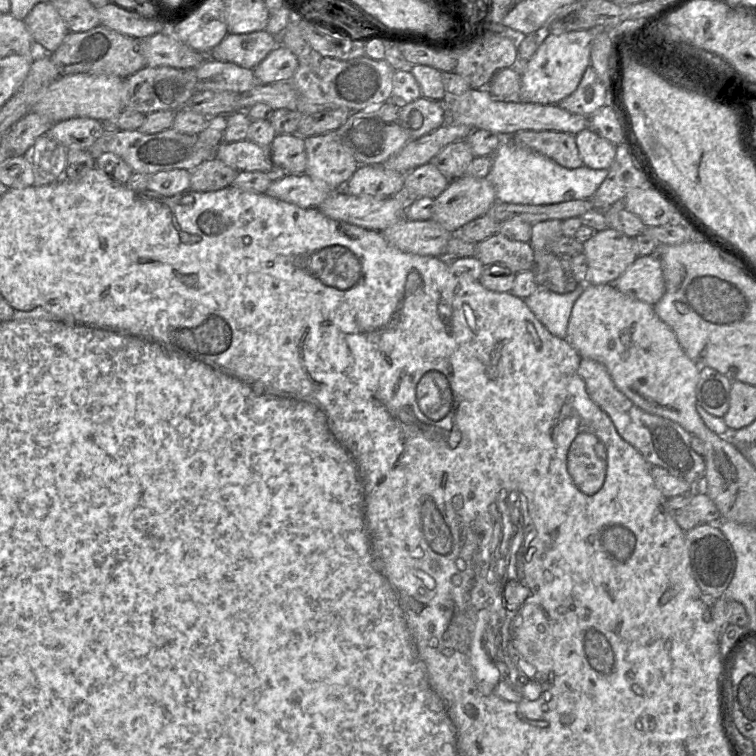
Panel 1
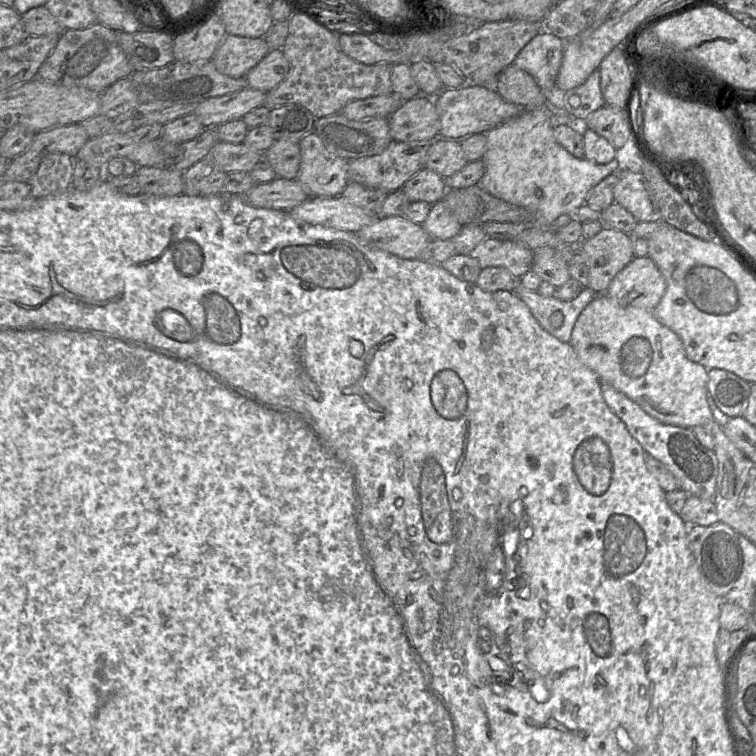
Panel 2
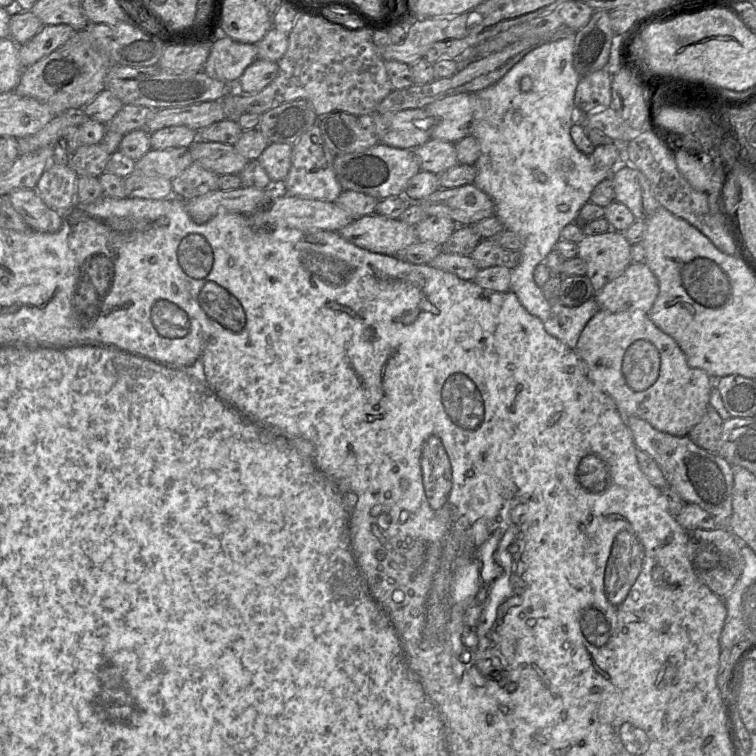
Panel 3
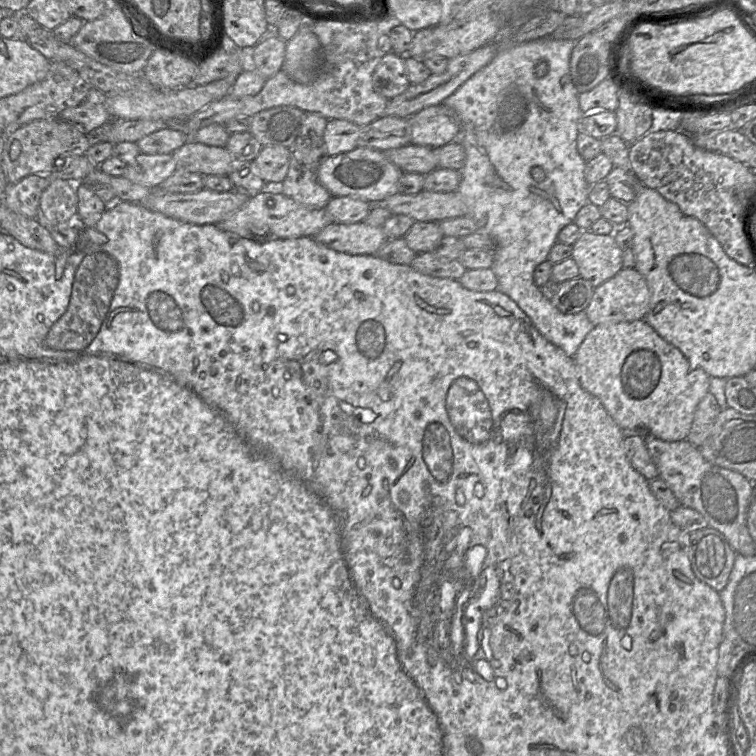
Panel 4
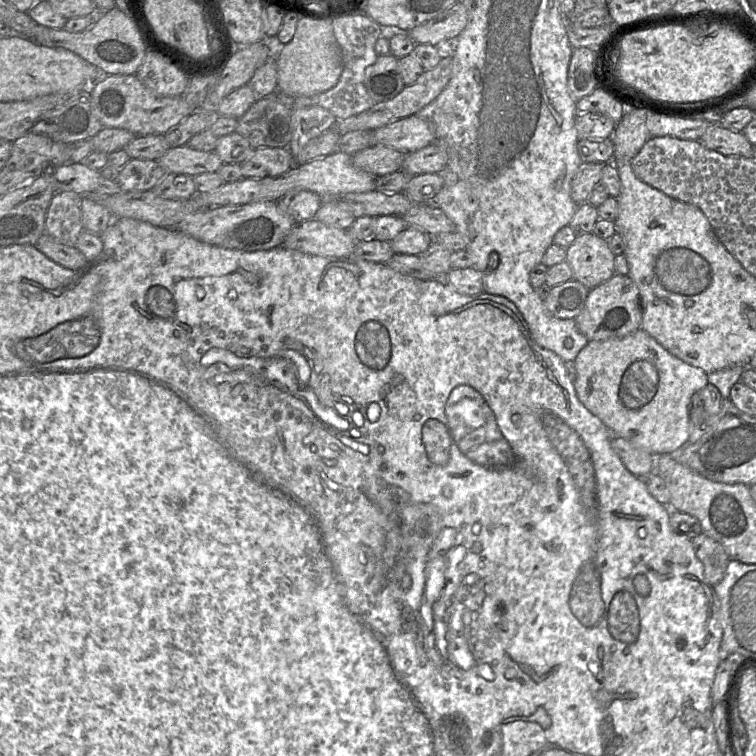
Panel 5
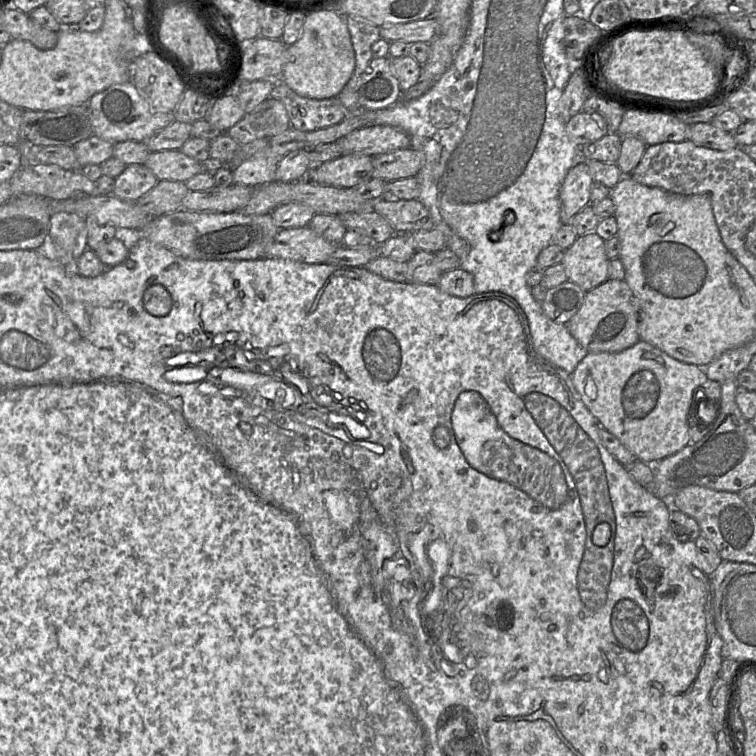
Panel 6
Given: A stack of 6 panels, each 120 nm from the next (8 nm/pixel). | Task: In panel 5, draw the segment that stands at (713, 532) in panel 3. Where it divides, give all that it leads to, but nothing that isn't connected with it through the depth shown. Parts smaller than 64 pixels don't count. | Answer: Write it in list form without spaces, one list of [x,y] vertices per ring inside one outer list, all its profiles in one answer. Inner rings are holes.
[[[705,533],[691,538],[695,554],[703,564],[704,577],[710,585],[716,585],[724,576],[730,558],[723,546]]]

